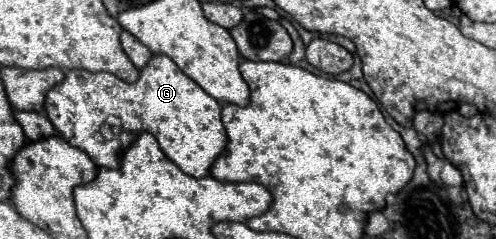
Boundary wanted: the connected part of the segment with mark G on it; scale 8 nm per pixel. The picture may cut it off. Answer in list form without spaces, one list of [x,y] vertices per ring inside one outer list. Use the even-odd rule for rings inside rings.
[[[153,55],[151,59],[149,59],[149,63],[141,69],[141,73],[139,73],[139,79],[135,81],[135,83],[125,83],[125,81],[121,81],[119,77],[115,77],[115,75],[111,75],[111,73],[89,73],[89,71],[85,71],[85,69],[69,69],[67,73],[65,73],[65,79],[61,81],[61,83],[57,83],[49,93],[47,93],[47,97],[45,97],[45,115],[49,117],[49,121],[53,123],[53,127],[57,129],[57,133],[65,139],[65,141],[69,141],[73,147],[77,147],[77,149],[81,149],[81,151],[85,151],[91,159],[93,159],[93,163],[97,165],[97,167],[109,167],[109,169],[115,169],[117,165],[119,165],[119,159],[121,159],[121,153],[135,141],[135,137],[141,133],[141,131],[149,131],[151,135],[155,135],[157,137],[157,141],[159,141],[159,147],[161,147],[161,151],[183,171],[183,173],[187,173],[187,175],[191,175],[191,177],[205,177],[205,175],[209,175],[209,167],[211,167],[211,163],[217,159],[217,155],[219,155],[219,151],[223,151],[223,147],[227,145],[227,135],[225,135],[225,127],[221,125],[221,107],[219,107],[219,103],[217,103],[217,99],[213,99],[211,95],[207,95],[193,79],[189,79],[167,55]],[[111,117],[115,117],[117,121],[115,123],[111,123],[109,119]]]

